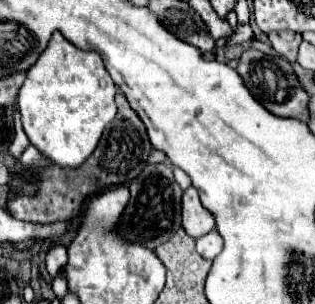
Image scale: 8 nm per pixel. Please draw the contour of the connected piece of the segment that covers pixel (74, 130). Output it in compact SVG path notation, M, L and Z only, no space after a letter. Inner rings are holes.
M59 31L27 71L17 107L29 141L59 167L79 167L95 151L105 127L115 119L117 87L95 51L81 51Z

